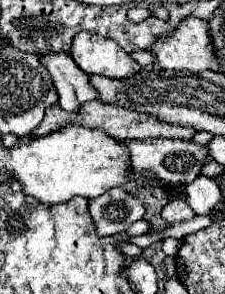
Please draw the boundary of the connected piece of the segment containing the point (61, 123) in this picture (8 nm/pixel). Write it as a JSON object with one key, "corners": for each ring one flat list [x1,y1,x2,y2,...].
{"corners":[[93,100,91,104,83,104,83,108,79,108,77,112,63,112,63,110,59,110,59,104,55,104,55,108,51,108,51,112,47,112,47,116,43,118,43,124,39,124,39,128,35,128,35,132,31,136,45,136,45,134,51,134,53,130,61,130,61,128,71,126,71,124,79,124,79,126,87,126,87,128,103,128,109,136,113,136,117,140,147,140,147,138,191,140,197,134,197,130,191,126,161,122,155,116,145,114,145,112,137,112,137,110,113,106,113,104,105,106,99,100]]}

